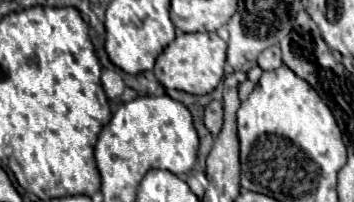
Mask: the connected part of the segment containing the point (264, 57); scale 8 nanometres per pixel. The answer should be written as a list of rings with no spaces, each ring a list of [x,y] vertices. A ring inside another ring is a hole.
[[[270,47],[266,51],[260,53],[258,57],[258,65],[264,69],[264,71],[270,71],[270,69],[276,69],[282,65],[282,55],[280,55],[280,47]]]

